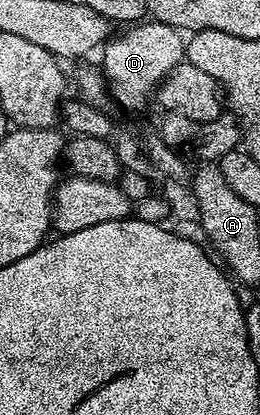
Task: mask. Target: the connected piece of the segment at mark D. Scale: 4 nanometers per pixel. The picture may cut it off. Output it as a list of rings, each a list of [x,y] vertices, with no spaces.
[[[150,19],[149,24],[145,23],[134,23],[121,30],[118,36],[116,33],[100,53],[102,56],[99,68],[105,77],[110,97],[116,103],[118,100],[125,108],[143,107],[151,100],[151,93],[165,76],[171,74],[171,70],[175,70],[175,66],[185,60],[187,40],[178,29],[154,19]]]

